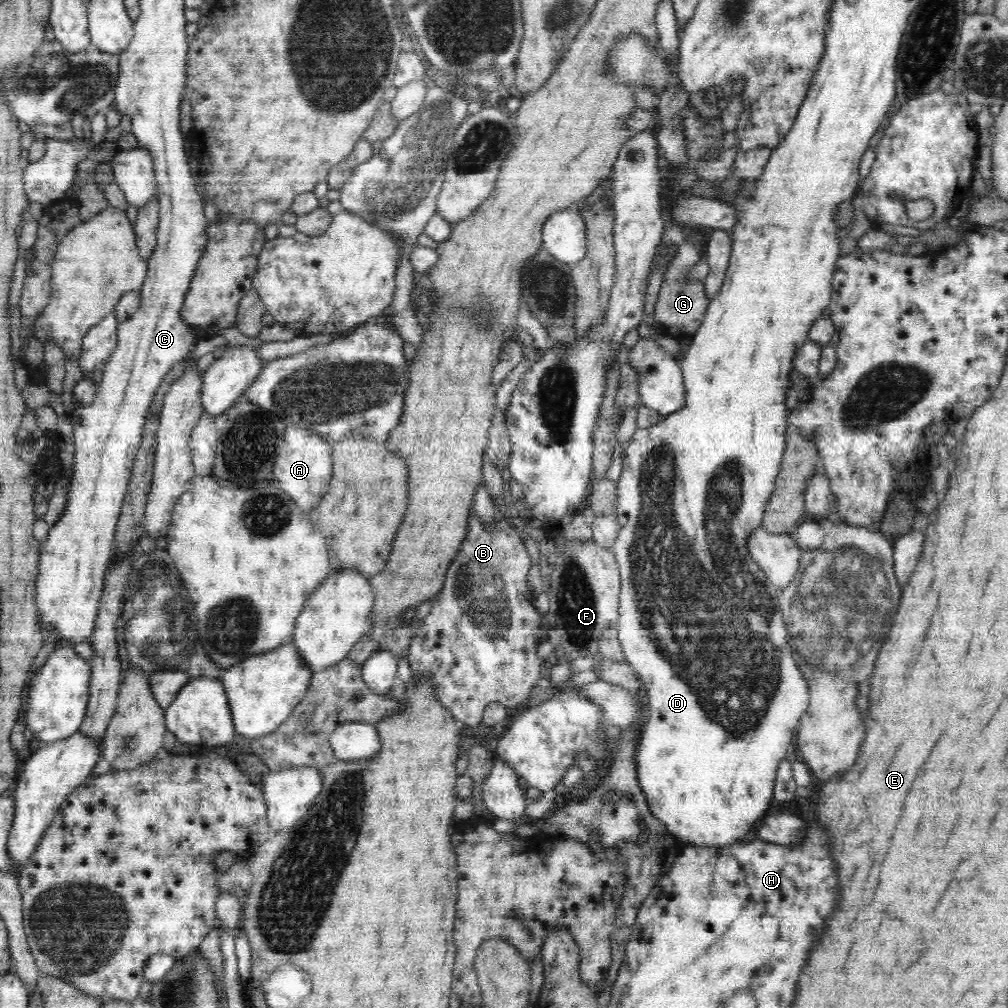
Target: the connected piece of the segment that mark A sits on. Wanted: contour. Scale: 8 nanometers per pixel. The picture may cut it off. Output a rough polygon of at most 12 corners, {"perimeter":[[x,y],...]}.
{"perimeter":[[288,427],[274,476],[304,512],[333,475],[331,444]]}

